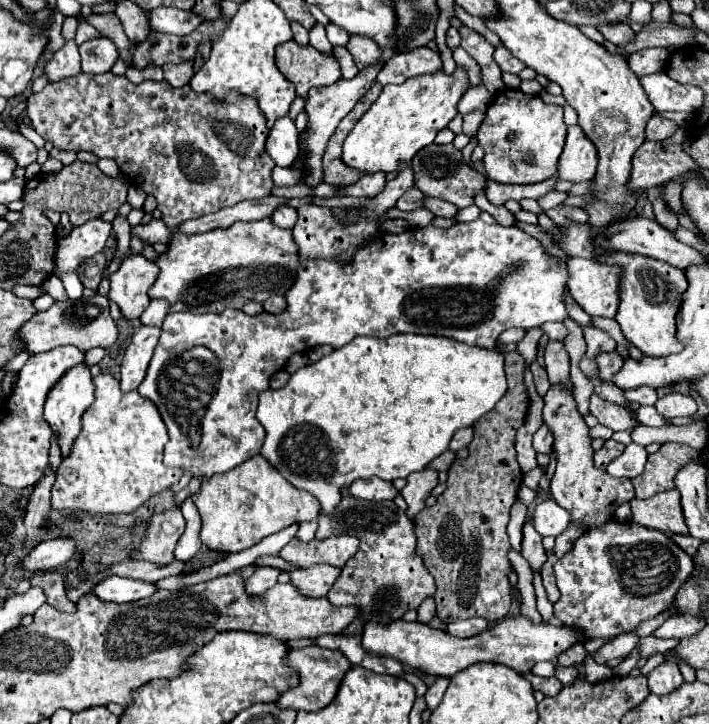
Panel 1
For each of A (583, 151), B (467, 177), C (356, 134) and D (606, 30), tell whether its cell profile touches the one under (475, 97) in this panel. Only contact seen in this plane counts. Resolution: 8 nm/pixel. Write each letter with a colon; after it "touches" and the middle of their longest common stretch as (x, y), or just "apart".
A: apart
B: apart
C: touches (460, 98)
D: apart

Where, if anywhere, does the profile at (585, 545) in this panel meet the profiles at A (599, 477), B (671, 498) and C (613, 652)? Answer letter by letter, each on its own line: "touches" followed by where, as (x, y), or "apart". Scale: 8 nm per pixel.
A: touches (598, 527)
B: touches (651, 528)
C: touches (620, 634)

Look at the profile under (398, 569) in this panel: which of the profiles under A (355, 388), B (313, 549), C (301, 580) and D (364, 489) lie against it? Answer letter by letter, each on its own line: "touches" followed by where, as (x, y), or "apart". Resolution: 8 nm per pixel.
A: touches (336, 503)
B: touches (351, 535)
C: touches (333, 582)
D: touches (367, 500)

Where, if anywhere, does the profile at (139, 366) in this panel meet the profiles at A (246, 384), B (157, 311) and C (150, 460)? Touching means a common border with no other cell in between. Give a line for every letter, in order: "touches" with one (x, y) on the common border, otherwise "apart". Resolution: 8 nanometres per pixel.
A: touches (150, 359)
B: touches (149, 325)
C: touches (123, 390)

